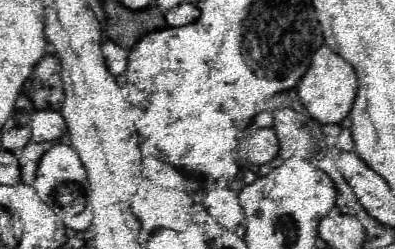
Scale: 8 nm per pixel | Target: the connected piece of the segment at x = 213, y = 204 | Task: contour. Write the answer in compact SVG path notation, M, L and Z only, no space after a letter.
M210 188L204 194L204 206L208 214L226 230L234 230L244 222L244 212L237 193L228 188Z

